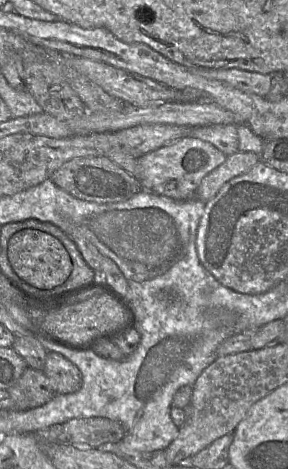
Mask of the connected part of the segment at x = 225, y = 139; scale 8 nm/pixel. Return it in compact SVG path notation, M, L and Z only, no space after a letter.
M236 124L198 126L190 129L190 134L187 136L209 142L226 156L239 151Z

